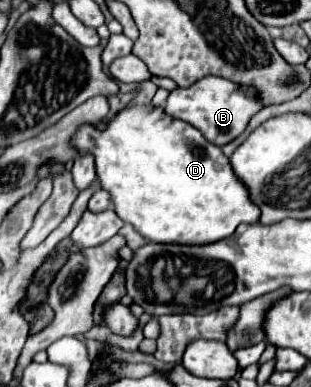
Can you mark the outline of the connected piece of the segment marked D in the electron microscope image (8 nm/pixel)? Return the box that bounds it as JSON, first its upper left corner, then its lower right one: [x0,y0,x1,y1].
[70,106,258,244]

